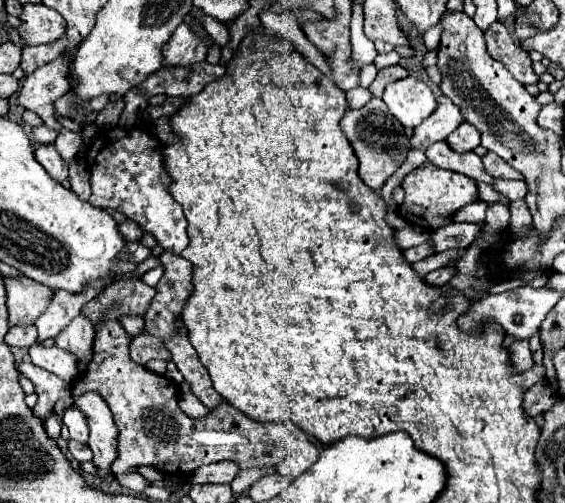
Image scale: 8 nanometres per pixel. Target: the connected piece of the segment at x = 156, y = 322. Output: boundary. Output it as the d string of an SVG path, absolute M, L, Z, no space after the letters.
M164 250L162 252L162 266L164 266L164 276L160 278L160 282L156 284L156 296L148 308L148 312L144 314L144 322L146 322L146 332L154 338L160 338L164 348L172 354L172 360L176 362L178 370L182 372L182 376L190 382L192 386L192 394L208 408L214 408L216 404L224 402L222 396L214 390L212 386L212 380L206 372L206 368L202 366L200 358L198 358L198 352L194 350L194 346L190 344L190 338L186 334L180 332L180 328L184 326L182 322L182 310L194 290L194 284L192 284L192 262L188 262L186 258L182 258L180 254L174 254L170 250Z

